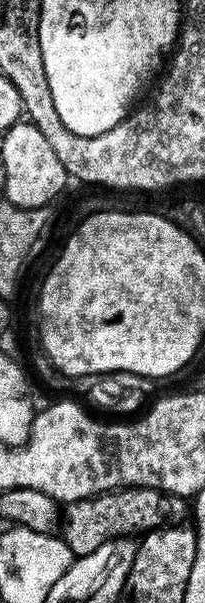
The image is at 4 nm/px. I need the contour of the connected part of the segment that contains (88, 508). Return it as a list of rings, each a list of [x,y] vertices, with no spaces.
[[[119,488],[116,492],[102,492],[99,496],[90,496],[66,505],[61,516],[61,535],[69,550],[78,558],[85,554],[93,554],[97,546],[101,546],[107,540],[115,539],[116,536],[134,537],[135,532],[146,534],[156,528],[178,525],[186,521],[183,519],[186,518],[187,512],[189,516],[188,501],[177,494],[159,492],[155,488]]]

